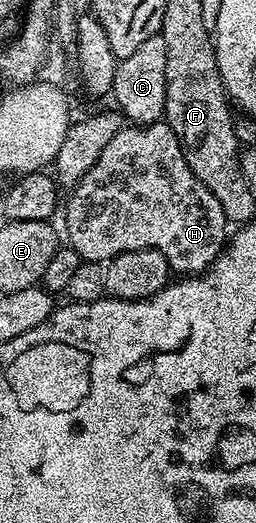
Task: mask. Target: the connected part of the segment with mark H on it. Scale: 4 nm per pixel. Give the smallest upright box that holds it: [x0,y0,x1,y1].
[65,122,229,274]

